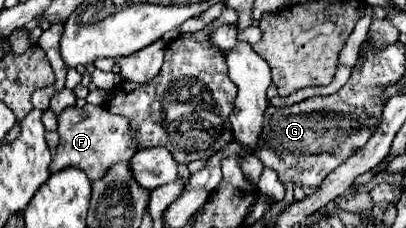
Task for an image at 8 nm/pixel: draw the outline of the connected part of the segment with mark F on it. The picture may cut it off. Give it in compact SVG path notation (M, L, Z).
M86 104L82 108L70 106L58 116L58 134L60 144L56 156L52 158L52 172L58 172L68 166L76 166L88 174L90 180L104 176L104 172L120 160L130 160L136 152L136 142L130 136L128 118L110 114L106 106Z

